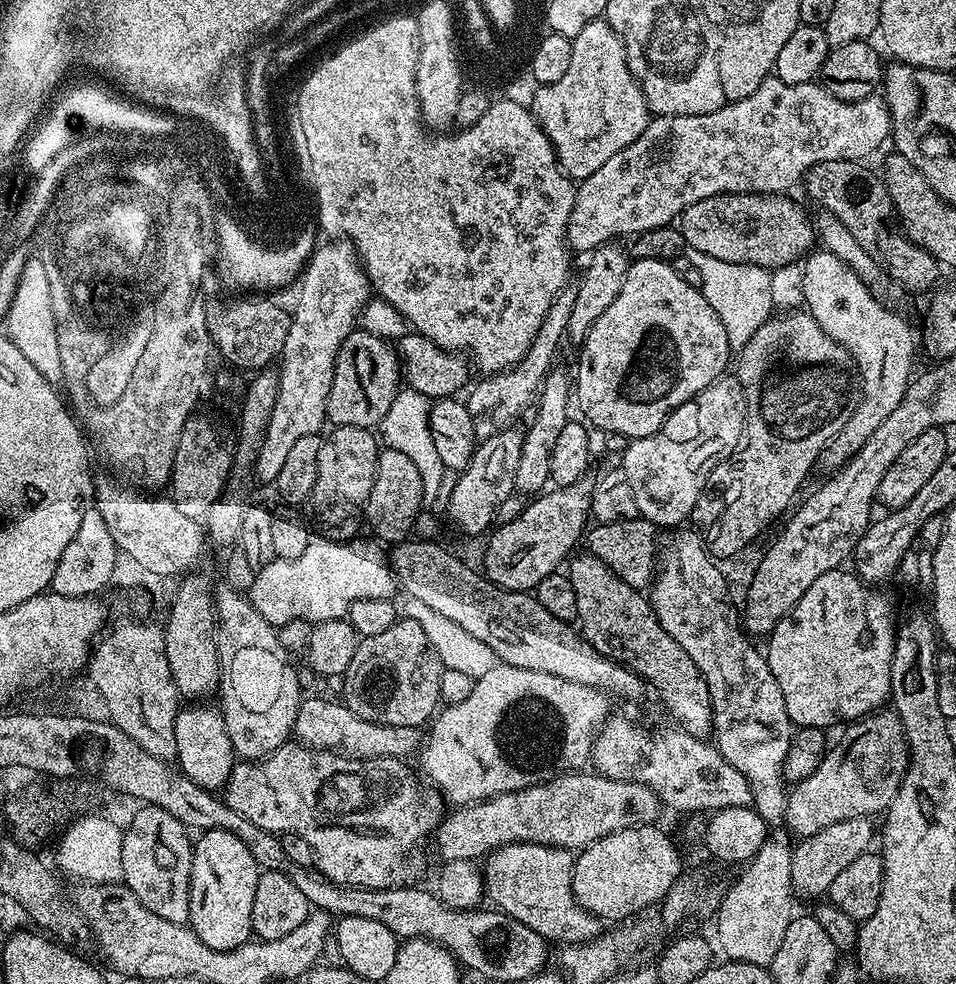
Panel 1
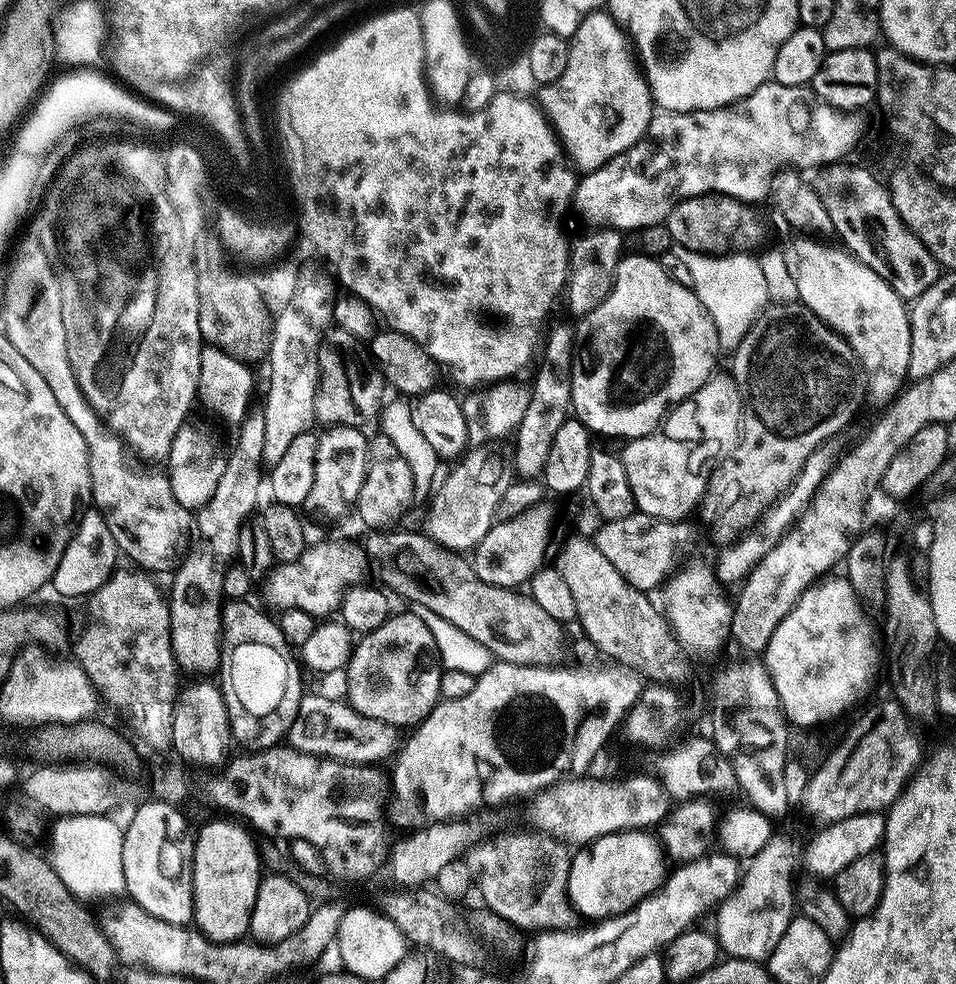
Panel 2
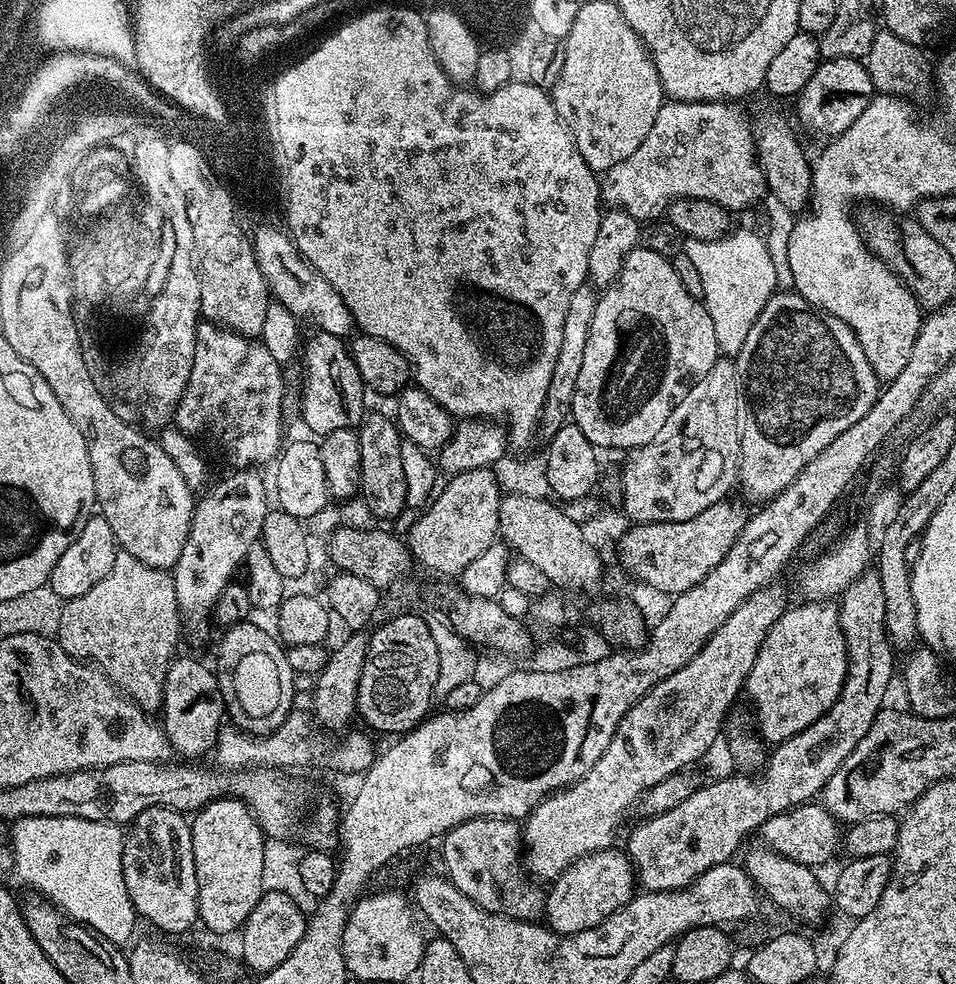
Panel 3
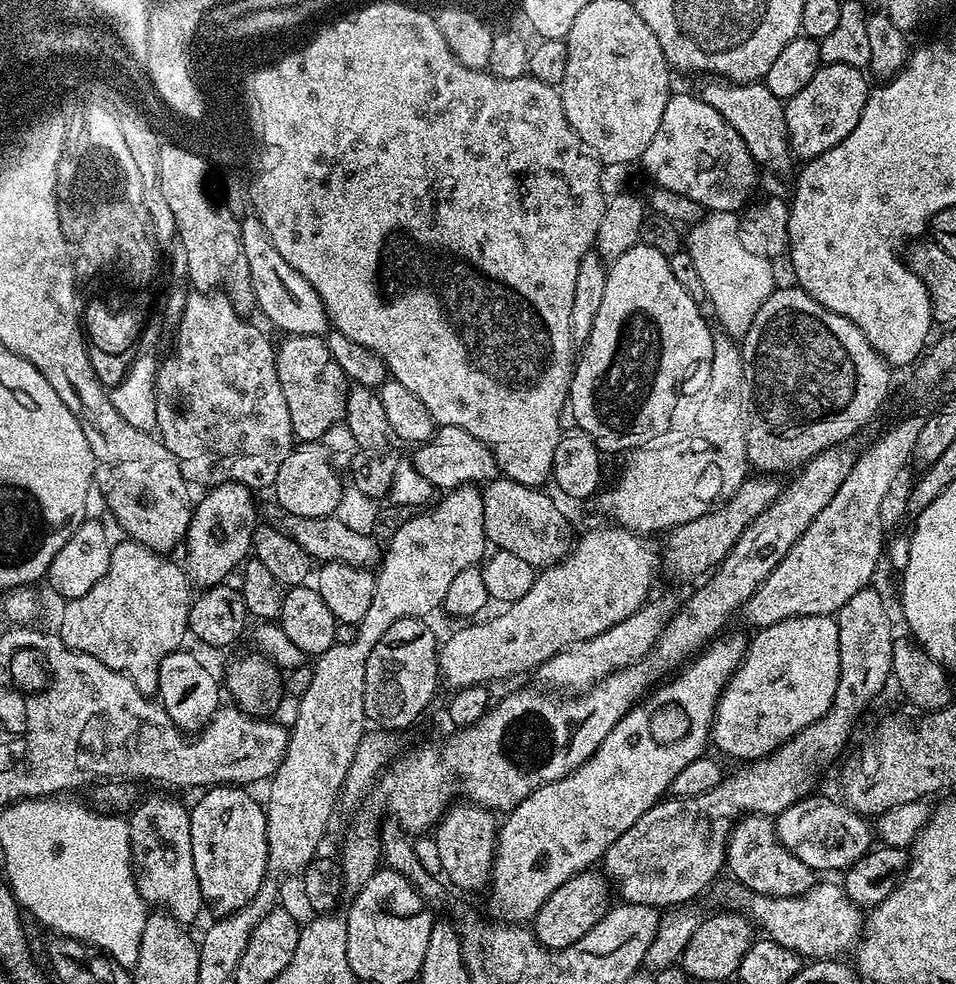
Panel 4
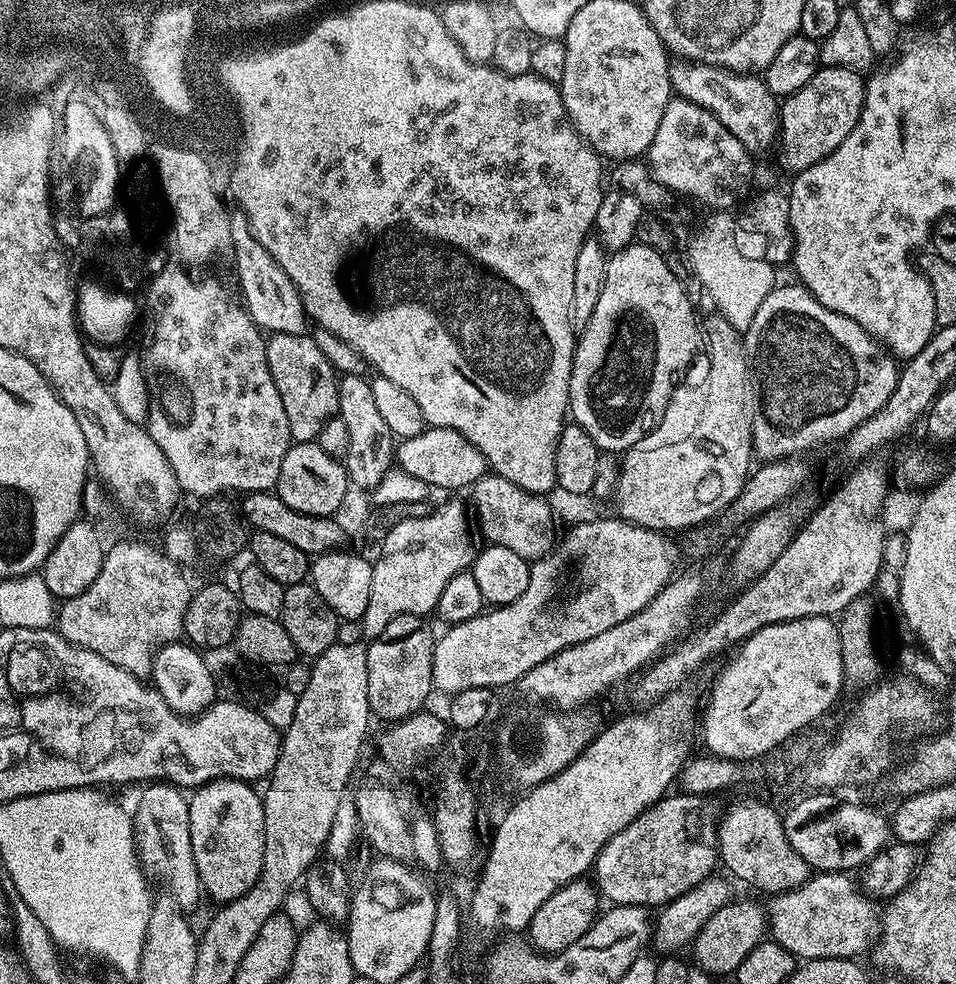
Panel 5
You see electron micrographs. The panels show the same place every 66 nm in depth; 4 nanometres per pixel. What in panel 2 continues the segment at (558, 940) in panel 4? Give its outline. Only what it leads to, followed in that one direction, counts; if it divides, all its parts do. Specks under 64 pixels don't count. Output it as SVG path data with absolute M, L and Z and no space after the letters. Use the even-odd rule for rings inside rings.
M649 831L606 834L581 847L573 855L568 874L568 901L588 922L621 916L623 912L638 906L638 902L642 902L650 893L659 890L666 879L665 858L660 842Z

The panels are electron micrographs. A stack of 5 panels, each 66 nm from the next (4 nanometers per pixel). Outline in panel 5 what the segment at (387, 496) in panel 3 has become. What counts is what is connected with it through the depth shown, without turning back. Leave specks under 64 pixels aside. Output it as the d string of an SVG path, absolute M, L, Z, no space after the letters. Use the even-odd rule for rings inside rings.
M344 374L339 377L338 383L336 385L337 396L338 396L338 406L340 407L338 415L342 418L342 422L346 422L346 430L350 430L350 446L346 446L346 454L342 458L342 463L344 469L348 471L349 481L357 488L363 488L365 490L373 490L377 485L382 482L382 478L387 474L388 470L393 467L394 464L394 437L390 429L386 426L386 421L382 419L381 414L378 414L378 409L374 403L374 396L371 394L371 386L367 379L363 380L359 374Z

